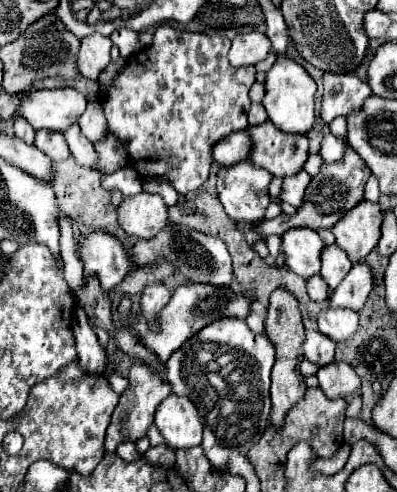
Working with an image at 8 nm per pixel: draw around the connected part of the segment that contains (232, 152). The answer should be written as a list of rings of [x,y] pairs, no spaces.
[[[245,130],[229,134],[213,150],[213,160],[217,160],[217,166],[221,166],[221,164],[237,164],[239,160],[245,160],[251,154],[249,144],[251,144],[251,136]]]

